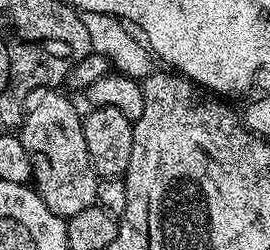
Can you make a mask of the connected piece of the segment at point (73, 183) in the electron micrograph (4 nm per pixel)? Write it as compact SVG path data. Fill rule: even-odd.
M42 86L30 90L22 99L23 124L17 133L31 161L33 189L45 200L47 207L63 219L85 212L96 205L99 178L89 160L89 148L85 148L85 132L81 110L78 110L62 89Z

